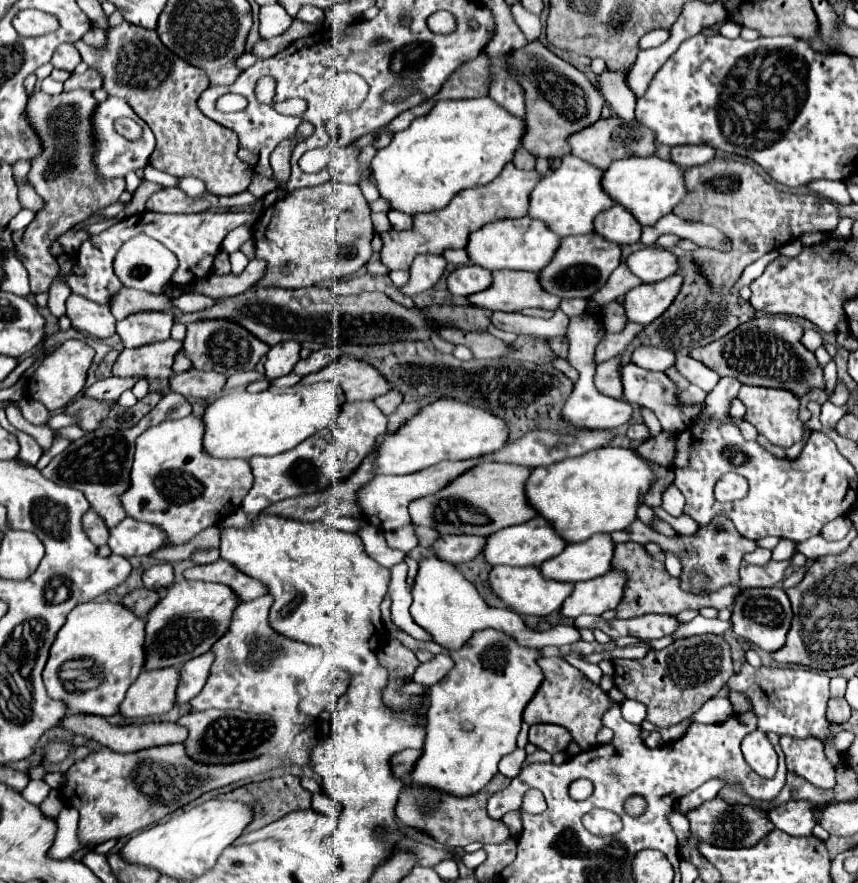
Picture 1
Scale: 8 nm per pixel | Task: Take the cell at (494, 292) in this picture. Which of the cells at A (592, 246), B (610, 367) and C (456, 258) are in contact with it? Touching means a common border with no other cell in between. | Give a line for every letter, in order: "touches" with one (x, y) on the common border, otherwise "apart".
A: touches (546, 289)
B: apart
C: apart

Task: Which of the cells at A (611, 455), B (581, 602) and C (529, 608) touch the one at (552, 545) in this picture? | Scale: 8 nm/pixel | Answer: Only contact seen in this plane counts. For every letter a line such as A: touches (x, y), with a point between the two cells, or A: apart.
A: touches (554, 527)
B: apart
C: touches (516, 566)

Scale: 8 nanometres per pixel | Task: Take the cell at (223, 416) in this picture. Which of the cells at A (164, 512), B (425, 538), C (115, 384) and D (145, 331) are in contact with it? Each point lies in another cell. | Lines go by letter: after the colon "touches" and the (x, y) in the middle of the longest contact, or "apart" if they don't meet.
A: touches (215, 455)
B: apart
C: apart
D: apart

